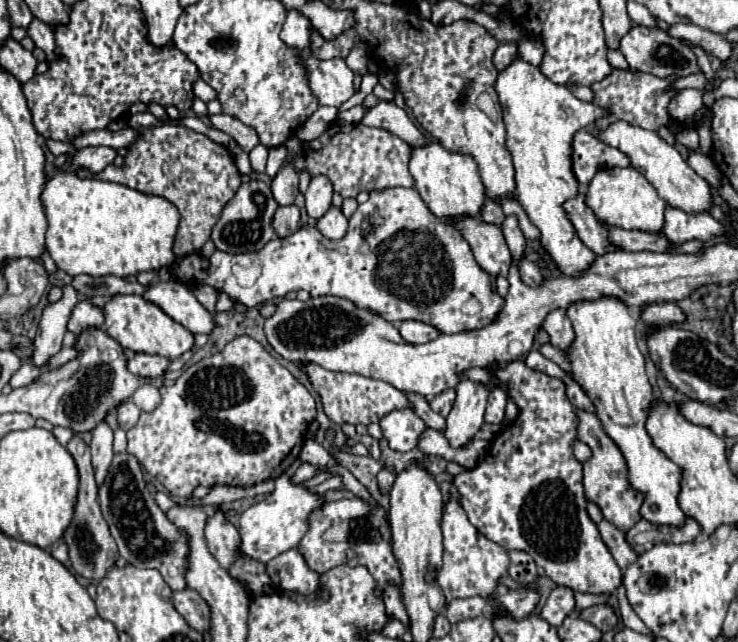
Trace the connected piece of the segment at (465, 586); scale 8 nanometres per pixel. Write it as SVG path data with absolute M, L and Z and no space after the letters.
M450 500L442 516L444 532L444 564L436 576L436 584L444 590L446 600L470 598L470 596L490 596L502 576L508 574L508 552L496 542L482 536L468 520L466 512L456 500Z

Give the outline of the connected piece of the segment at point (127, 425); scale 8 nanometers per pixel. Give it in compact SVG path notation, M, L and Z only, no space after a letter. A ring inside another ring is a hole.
M132 400L122 402L122 404L118 406L118 424L120 424L120 428L122 428L122 430L130 430L130 428L138 422L140 412L142 412L142 410L140 410Z

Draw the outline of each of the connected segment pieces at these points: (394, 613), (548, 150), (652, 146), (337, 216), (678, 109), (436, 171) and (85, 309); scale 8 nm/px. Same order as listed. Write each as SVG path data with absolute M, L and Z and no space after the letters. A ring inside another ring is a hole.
M388 584L386 586L384 604L386 604L386 612L392 618L398 618L402 624L408 624L408 616L406 616L406 610L402 606L402 596L400 596L400 590L398 590L396 584Z
M520 56L512 66L498 74L496 92L506 124L506 146L516 168L516 200L522 204L530 222L542 232L542 246L548 250L562 274L578 276L580 270L590 266L596 254L582 244L562 210L562 202L574 198L580 190L570 160L572 136L580 128L594 124L600 116L608 116L610 110L578 100L566 86L550 82L540 68L526 64Z
M622 120L608 124L602 130L596 130L598 140L602 140L604 144L610 144L612 148L618 148L620 152L624 152L630 158L630 166L636 168L638 172L642 172L646 176L646 180L658 190L658 194L662 196L662 200L666 200L670 206L680 208L684 212L706 212L712 206L710 200L710 184L700 178L682 158L682 154L668 144L664 138L660 138L654 130L644 130L640 126L632 126L626 124Z
M334 206L318 220L316 228L322 232L322 236L326 236L328 240L340 240L342 236L346 236L346 228L348 228L348 220L344 218L344 214L340 210L336 210Z
M682 90L668 104L668 112L672 118L682 124L692 120L700 108L702 108L702 92L698 90Z
M432 142L430 146L426 148L414 148L412 150L412 160L410 160L410 174L414 176L414 182L416 182L416 190L418 194L422 196L424 204L428 206L428 210L442 222L450 224L456 228L454 224L454 216L482 216L482 210L484 210L484 200L486 200L486 194L484 194L484 184L478 176L478 166L476 162L470 158L470 156L460 156L460 154L452 154L448 152L442 144L436 144Z
M90 300L78 302L70 314L68 328L76 336L82 334L86 328L102 328L104 326L104 312L100 306L94 306Z

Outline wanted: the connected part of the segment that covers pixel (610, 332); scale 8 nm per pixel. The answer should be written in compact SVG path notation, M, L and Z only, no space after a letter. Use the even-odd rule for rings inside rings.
M618 298L576 302L568 308L568 318L572 320L572 328L576 332L570 348L562 350L554 348L552 344L544 344L540 352L570 374L596 406L596 416L600 418L604 432L614 440L626 460L630 486L644 494L640 516L650 520L654 526L680 528L686 522L686 516L678 504L678 492L682 490L682 468L678 468L678 464L674 464L662 450L658 450L646 432L646 420L656 394L646 376L646 358L638 348L638 320Z

